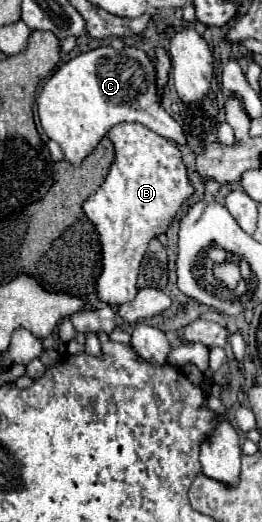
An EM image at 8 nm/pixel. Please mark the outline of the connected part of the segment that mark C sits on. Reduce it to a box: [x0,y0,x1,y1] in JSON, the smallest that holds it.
[36,46,186,166]

